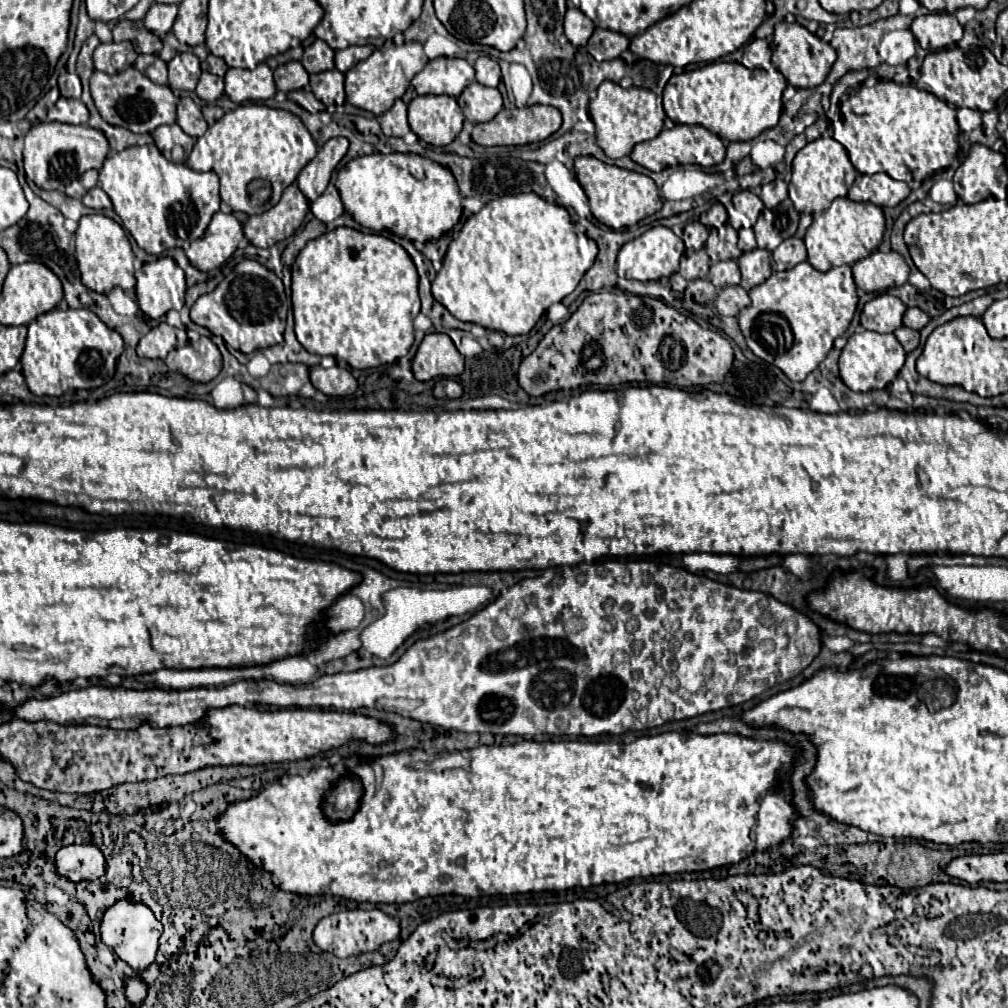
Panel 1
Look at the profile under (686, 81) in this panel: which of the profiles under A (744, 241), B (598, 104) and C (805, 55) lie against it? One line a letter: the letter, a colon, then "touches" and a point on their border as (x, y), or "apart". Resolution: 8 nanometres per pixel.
A: apart
B: touches (663, 108)
C: touches (782, 75)

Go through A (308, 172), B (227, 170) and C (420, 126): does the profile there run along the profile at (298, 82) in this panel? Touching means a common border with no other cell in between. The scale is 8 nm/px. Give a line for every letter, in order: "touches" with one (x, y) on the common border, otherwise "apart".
A: apart
B: apart
C: apart

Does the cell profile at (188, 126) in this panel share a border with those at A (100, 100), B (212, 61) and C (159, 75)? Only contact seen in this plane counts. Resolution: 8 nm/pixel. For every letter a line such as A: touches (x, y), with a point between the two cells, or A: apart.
A: touches (176, 110)
B: apart
C: apart

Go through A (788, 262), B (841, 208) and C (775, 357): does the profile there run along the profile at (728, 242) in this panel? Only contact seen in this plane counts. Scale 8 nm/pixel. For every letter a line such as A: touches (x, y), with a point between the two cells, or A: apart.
A: apart
B: apart
C: apart

